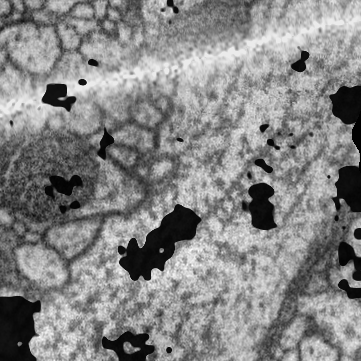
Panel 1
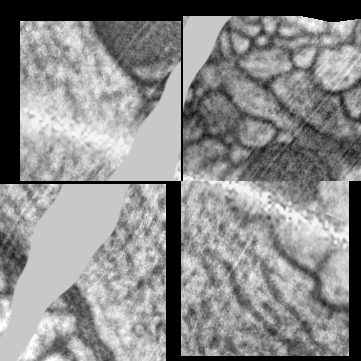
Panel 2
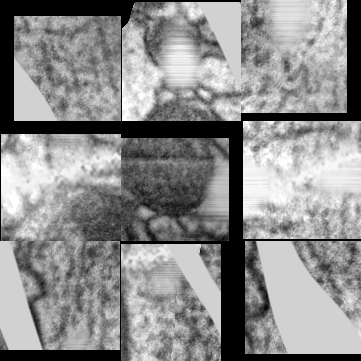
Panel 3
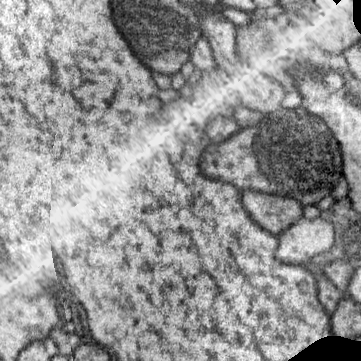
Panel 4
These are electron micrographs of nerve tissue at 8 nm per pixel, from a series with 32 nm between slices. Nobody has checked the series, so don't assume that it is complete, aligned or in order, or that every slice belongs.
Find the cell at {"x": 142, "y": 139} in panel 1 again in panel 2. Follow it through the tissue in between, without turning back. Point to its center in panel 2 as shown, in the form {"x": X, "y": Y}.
{"x": 195, "y": 157}

